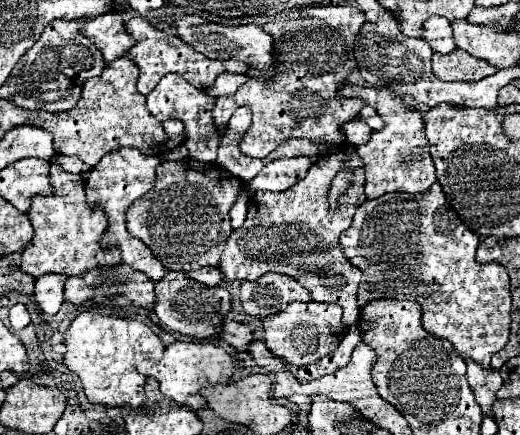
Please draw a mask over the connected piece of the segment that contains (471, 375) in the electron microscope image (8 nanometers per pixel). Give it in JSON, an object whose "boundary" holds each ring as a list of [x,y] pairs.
{"boundary":[[[465,359],[465,363],[467,366],[467,381],[469,381],[469,387],[473,389],[475,399],[481,405],[483,415],[489,415],[491,405],[497,399],[495,393],[503,385],[503,379],[501,379],[501,375],[499,375],[497,369],[491,367],[484,368],[472,359]]]}

